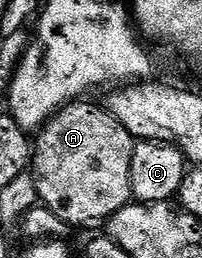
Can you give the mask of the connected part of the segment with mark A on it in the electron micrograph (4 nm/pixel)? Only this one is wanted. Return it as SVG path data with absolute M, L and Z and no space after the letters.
M75 102L67 104L66 107L58 109L36 133L36 139L32 144L32 175L34 177L34 188L38 192L39 201L45 207L50 208L52 214L56 214L56 218L62 219L70 224L74 230L79 228L94 228L105 225L106 221L112 218L112 214L116 214L125 204L131 203L130 195L130 175L132 174L132 150L136 143L134 136L124 130L124 126L117 120L111 112L106 111L105 107L94 104L86 104L87 102Z

